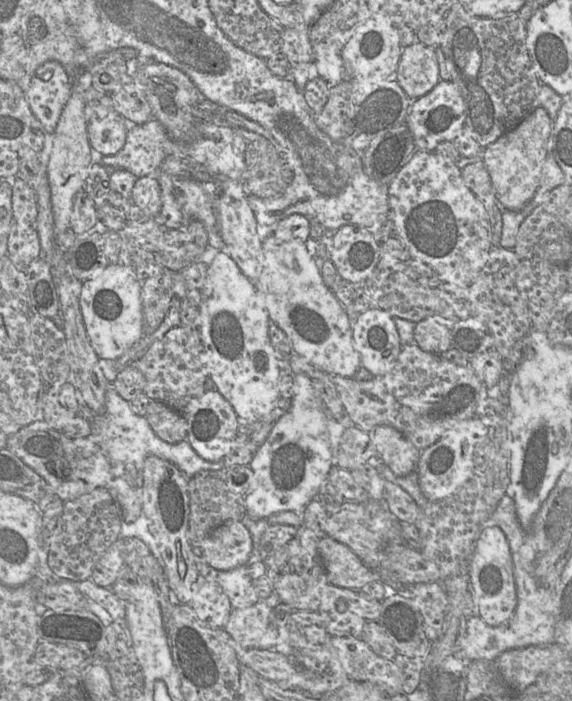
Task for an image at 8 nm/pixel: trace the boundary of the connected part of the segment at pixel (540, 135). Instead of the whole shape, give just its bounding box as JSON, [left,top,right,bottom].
[482,107,552,210]

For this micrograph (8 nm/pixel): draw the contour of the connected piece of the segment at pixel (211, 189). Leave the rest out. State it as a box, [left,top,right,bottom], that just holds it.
[171,177,224,250]

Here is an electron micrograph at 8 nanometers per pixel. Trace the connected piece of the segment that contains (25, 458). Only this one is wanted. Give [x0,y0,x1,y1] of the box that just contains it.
[6,420,115,502]

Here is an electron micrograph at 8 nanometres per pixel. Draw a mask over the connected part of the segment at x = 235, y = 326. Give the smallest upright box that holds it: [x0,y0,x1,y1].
[198,233,361,422]

